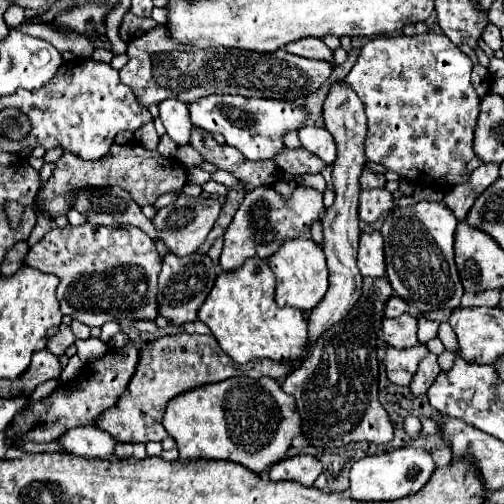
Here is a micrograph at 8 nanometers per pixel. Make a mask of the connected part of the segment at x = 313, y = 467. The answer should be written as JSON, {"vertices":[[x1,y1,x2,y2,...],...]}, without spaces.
{"vertices":[[298,454,280,460,270,468,270,480,294,480,302,486,312,486,312,482,322,474,322,462,310,454]]}

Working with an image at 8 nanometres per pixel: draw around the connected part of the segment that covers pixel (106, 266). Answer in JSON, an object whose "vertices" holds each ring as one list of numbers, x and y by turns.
{"vertices":[[82,224,52,228,36,242,26,260,26,266,38,268,60,278,58,300,62,314,80,320,86,326,102,326,108,320,154,320,160,258,152,238,140,228,110,228]]}

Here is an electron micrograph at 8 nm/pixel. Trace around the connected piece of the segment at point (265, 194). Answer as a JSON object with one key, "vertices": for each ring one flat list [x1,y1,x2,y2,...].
{"vertices":[[260,186,250,190,244,196,244,202,240,204,238,212,234,214,234,220,230,222,226,234,224,234,224,250,220,256,222,270,236,270,242,266,246,258,262,258,268,260,272,254,280,250,286,238,300,238,302,230,310,228,312,222,320,218,320,212,324,210,322,204,322,192,316,192,312,188,296,186,290,196,282,196,272,186]]}

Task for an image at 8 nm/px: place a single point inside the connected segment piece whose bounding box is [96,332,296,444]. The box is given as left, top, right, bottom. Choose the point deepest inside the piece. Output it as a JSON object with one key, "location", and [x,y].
{"location":[171,365]}

